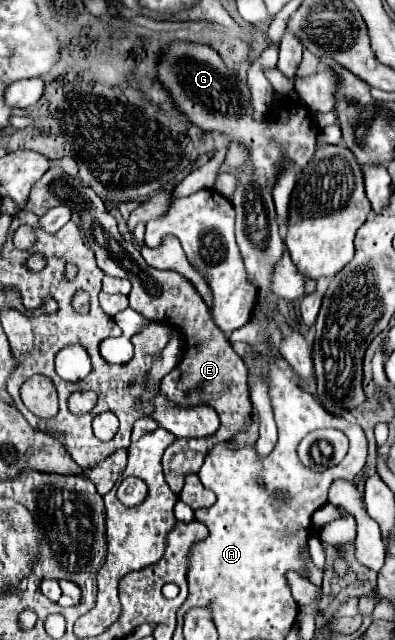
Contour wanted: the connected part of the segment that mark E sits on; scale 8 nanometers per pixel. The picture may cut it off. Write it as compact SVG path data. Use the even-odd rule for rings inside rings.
M53 165L31 189L33 195L33 211L37 215L43 215L47 209L57 205L73 207L73 211L81 217L81 227L85 233L85 239L89 247L95 253L97 265L107 275L117 275L123 279L129 279L133 283L133 289L129 293L129 307L141 313L149 321L161 321L171 325L173 329L181 331L183 335L183 357L179 365L161 381L161 391L167 395L167 399L181 403L181 405L199 405L207 403L211 405L221 419L221 427L215 431L215 435L207 435L203 439L177 439L165 453L165 481L171 487L171 491L177 495L183 489L185 477L189 473L197 473L203 465L205 455L221 441L227 441L233 437L245 423L245 419L253 413L251 399L249 399L249 387L247 387L247 367L243 359L233 351L231 343L227 341L225 333L215 327L215 321L209 315L207 305L203 303L201 295L195 291L191 283L187 283L185 277L177 275L175 271L159 271L145 263L139 249L121 237L117 231L117 221L109 215L105 209L101 197L91 191L91 187L81 185L77 177L69 177L63 173L61 167Z

